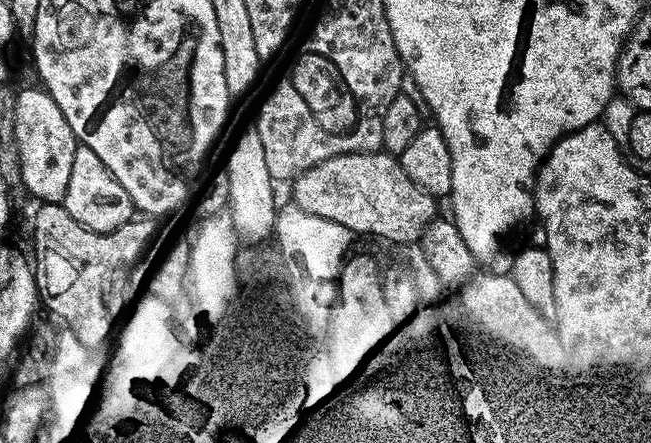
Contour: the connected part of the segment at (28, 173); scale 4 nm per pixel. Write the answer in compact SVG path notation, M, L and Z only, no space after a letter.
M43 87L24 88L21 92L15 93L16 105L12 108L12 137L16 146L16 153L20 158L20 178L19 183L28 187L28 192L32 196L37 196L37 201L46 204L59 204L63 201L66 194L66 186L70 186L70 170L74 167L74 154L78 147L76 135L70 130L70 122L66 122L66 114L62 114L62 110L58 110L58 102L54 102L54 98L50 98L50 94L44 91Z

